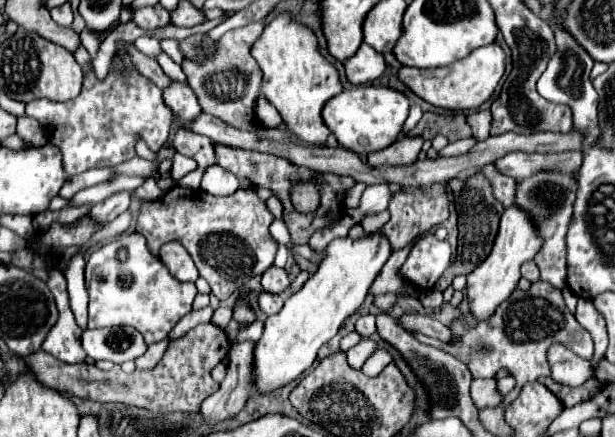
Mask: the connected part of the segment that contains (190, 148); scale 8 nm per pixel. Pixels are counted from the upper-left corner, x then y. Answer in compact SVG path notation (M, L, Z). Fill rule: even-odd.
M179 129L173 137L173 147L177 153L195 159L199 163L199 171L205 171L215 163L215 143L205 135L197 135L189 129Z

